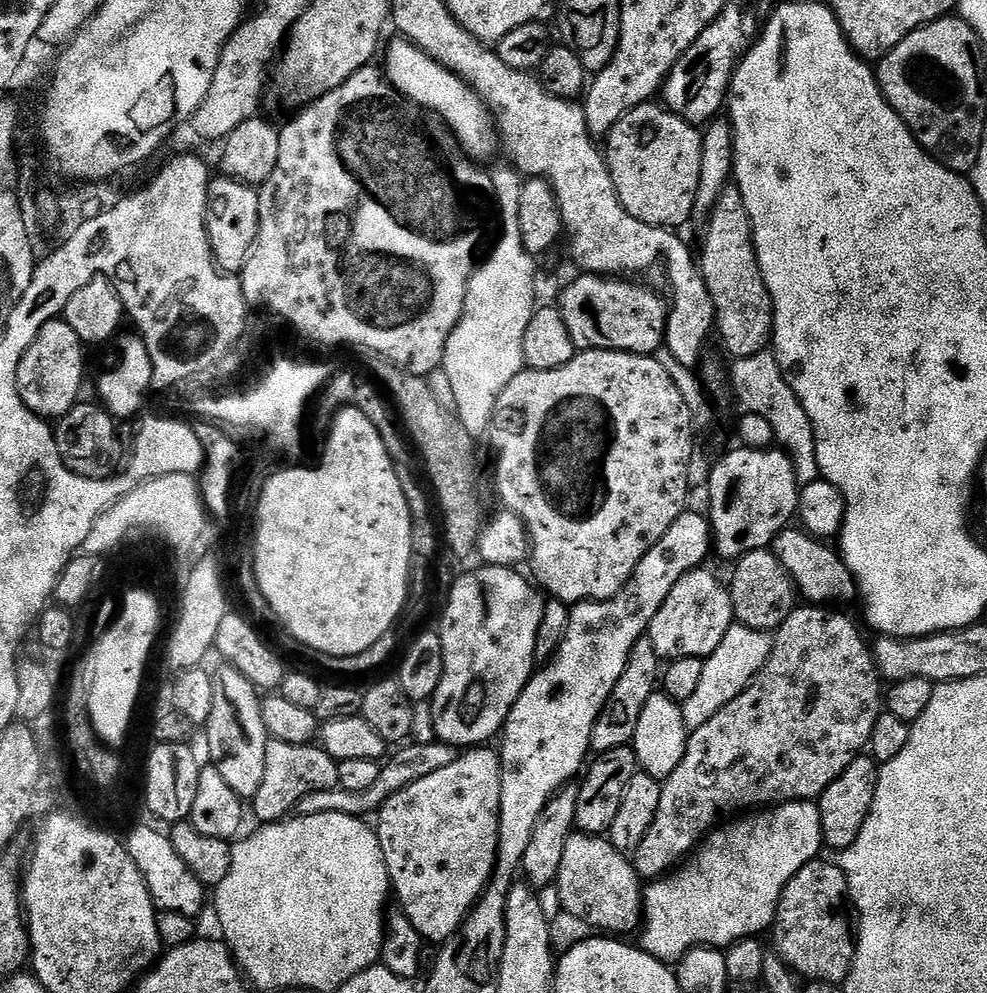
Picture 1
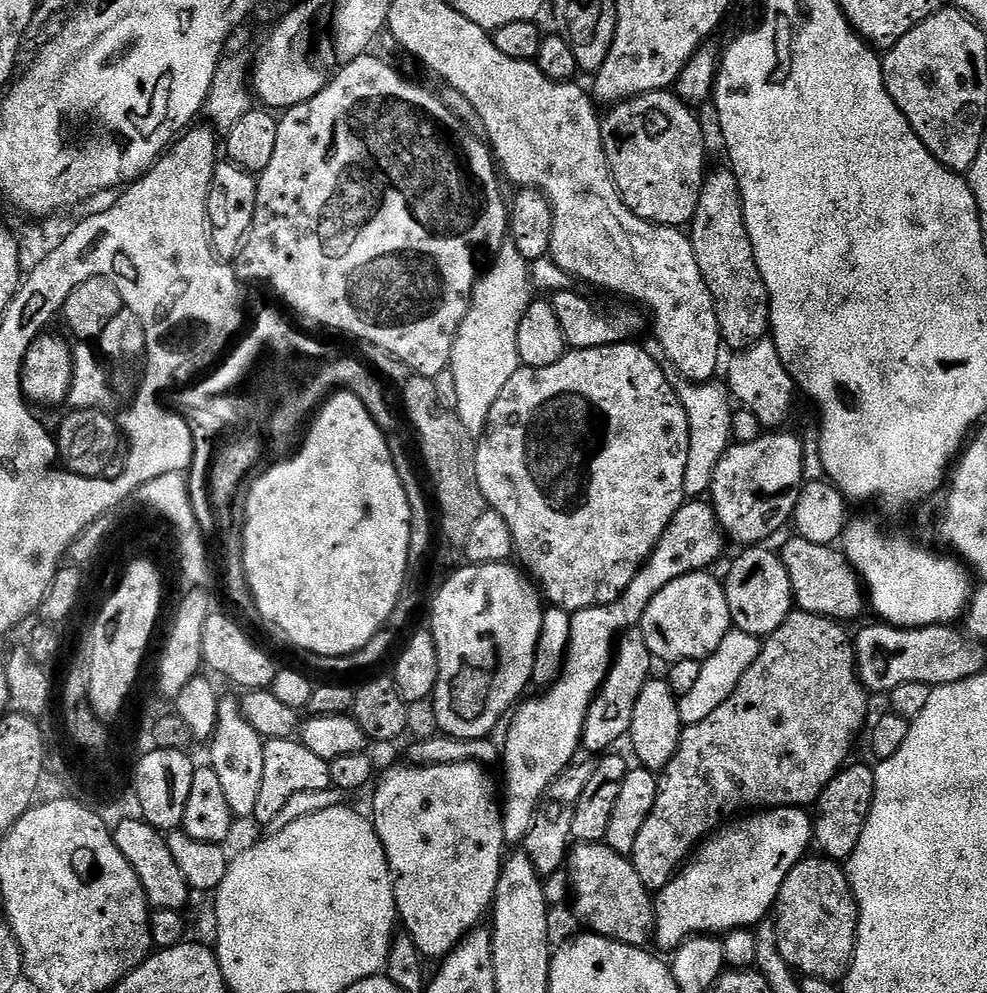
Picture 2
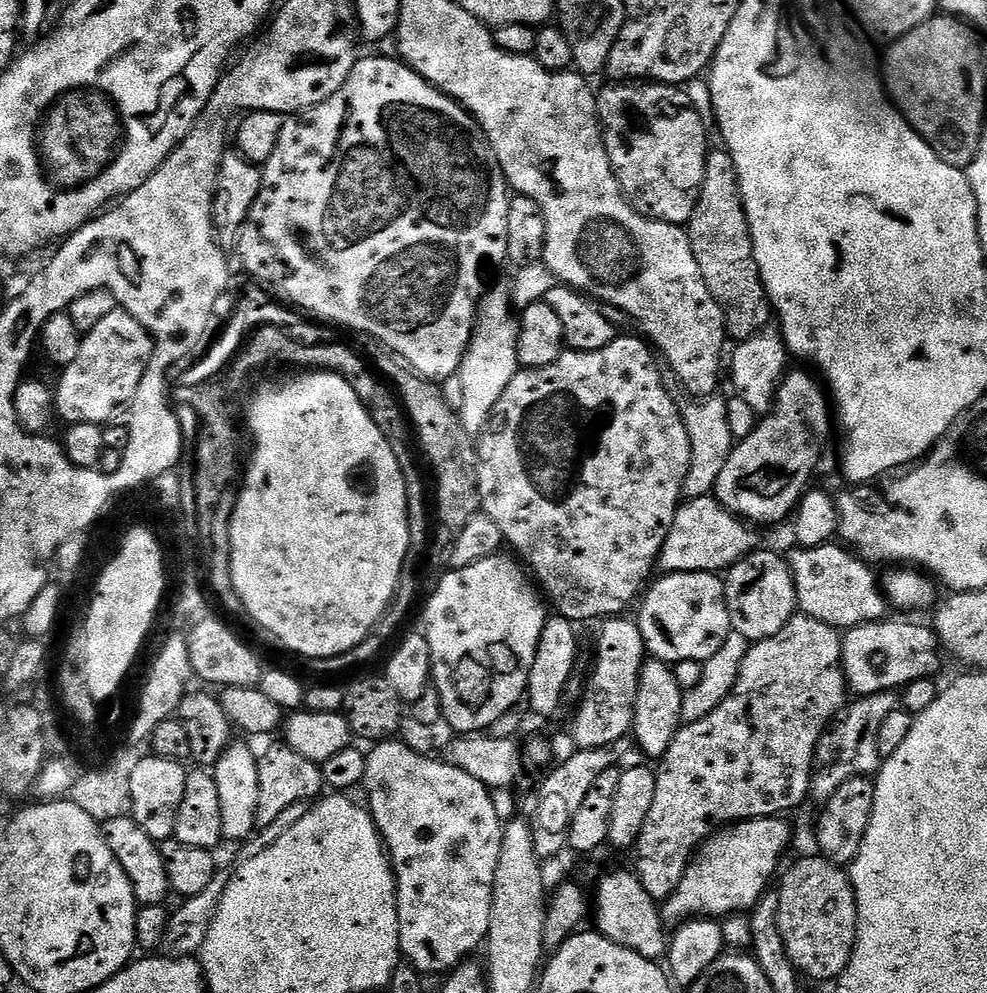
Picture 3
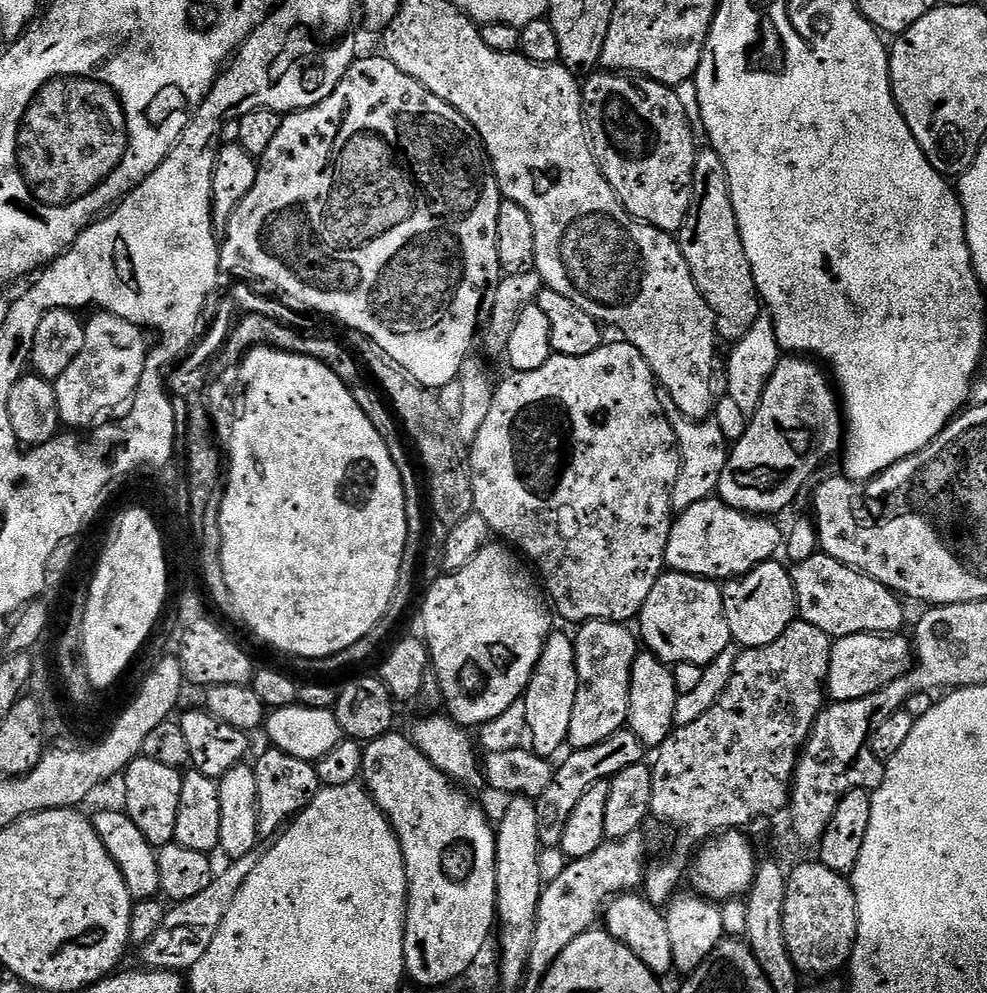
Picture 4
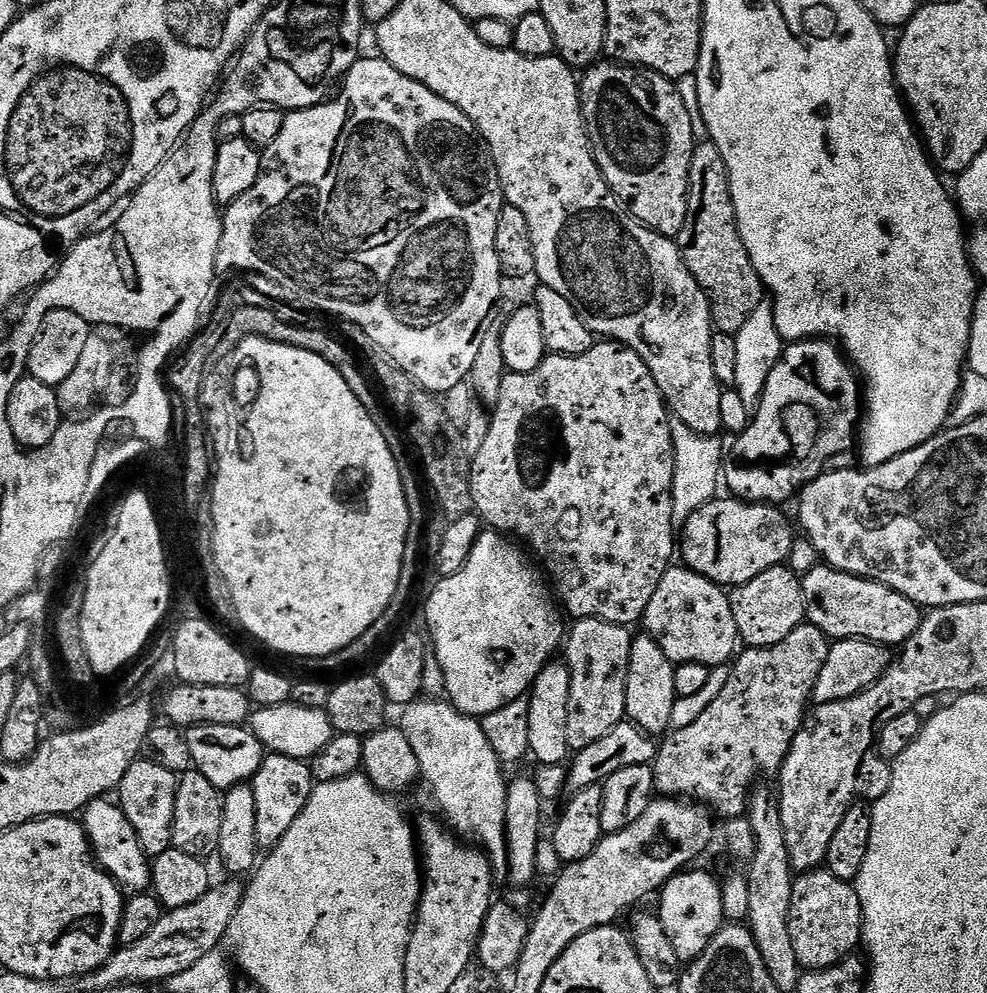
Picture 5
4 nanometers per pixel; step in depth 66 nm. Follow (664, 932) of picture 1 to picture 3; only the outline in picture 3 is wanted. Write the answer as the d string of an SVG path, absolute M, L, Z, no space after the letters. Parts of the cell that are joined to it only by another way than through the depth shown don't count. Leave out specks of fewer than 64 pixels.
M763 816L761 820L742 820L735 826L725 826L712 833L688 862L688 869L674 894L662 904L662 919L665 925L679 926L685 920L693 918L723 918L737 914L751 913L756 903L769 891L768 884L777 879L776 867L780 864L780 855L784 847L792 840L792 828L787 819L775 816Z

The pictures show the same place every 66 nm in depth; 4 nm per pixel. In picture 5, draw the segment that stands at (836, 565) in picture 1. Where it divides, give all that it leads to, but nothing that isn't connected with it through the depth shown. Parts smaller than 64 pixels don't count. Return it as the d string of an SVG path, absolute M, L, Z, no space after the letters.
M821 562L803 573L800 585L807 623L822 630L829 641L862 639L885 646L902 646L920 628L920 605L898 594L898 590L879 584L877 580L865 580L863 576L846 574Z

